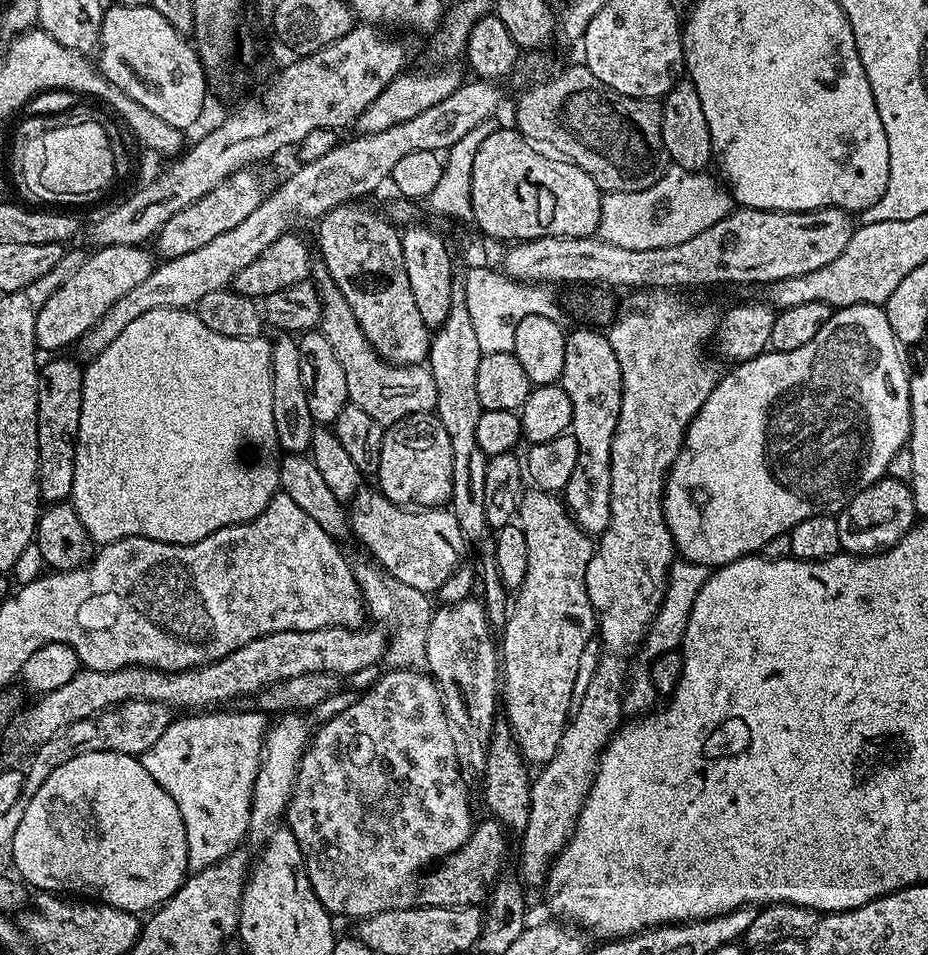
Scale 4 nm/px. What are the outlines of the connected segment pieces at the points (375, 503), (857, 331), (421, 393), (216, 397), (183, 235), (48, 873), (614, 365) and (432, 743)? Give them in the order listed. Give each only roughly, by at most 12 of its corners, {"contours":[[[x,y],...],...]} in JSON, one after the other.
{"contours":[[[350,502],[350,532],[388,576],[435,594],[465,559],[444,506]],[[878,304],[725,371],[664,482],[715,570],[889,475]],[[322,262],[318,330],[350,403],[374,422],[435,413],[432,369],[398,366],[370,346]],[[187,308],[84,368],[93,545],[193,544],[280,487],[272,340]],[[245,170],[178,210],[156,233],[173,260],[246,222],[266,197]],[[143,759],[54,770],[14,833],[32,888],[144,914],[186,826]],[[607,335],[564,337],[578,466],[562,499],[596,538],[610,522],[622,370]],[[431,675],[315,729],[286,813],[333,917],[472,833]]]}

